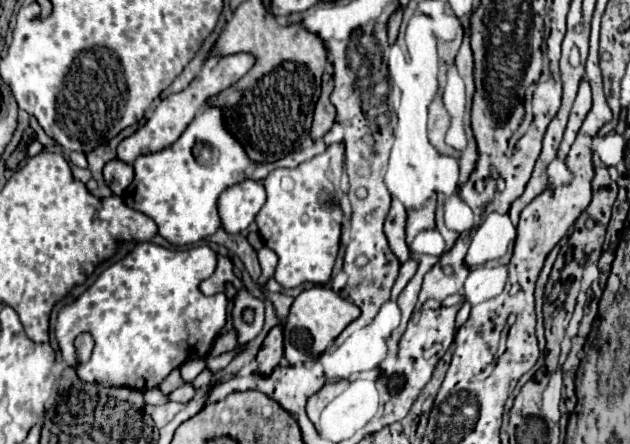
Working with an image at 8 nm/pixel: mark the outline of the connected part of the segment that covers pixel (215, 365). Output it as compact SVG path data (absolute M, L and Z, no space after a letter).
M238 346L234 352L224 352L224 354L220 354L220 356L216 356L216 358L206 358L206 370L210 370L212 374L216 374L216 372L220 372L224 366L228 366L228 362L234 358L234 354L236 352L240 352L242 350L242 346Z

